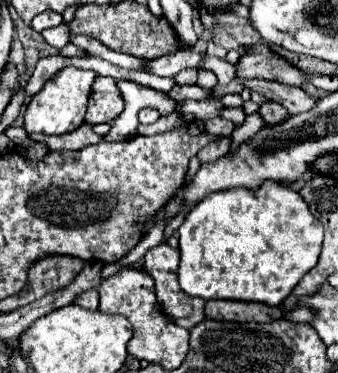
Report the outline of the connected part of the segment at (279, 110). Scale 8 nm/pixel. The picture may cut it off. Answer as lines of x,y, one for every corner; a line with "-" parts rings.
275,102
263,104
263,106
259,108
259,112
261,112
261,116
265,118
265,124
267,124
267,126
269,126
269,124
279,124
279,122
283,122
283,120
289,116
287,110
285,110
283,106
275,104

